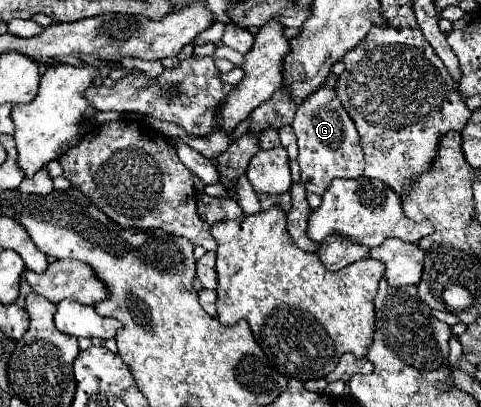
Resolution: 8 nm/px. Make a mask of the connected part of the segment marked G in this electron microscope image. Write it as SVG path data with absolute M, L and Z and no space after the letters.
M320 88L296 108L292 130L298 140L300 180L312 194L322 196L334 178L360 178L364 172L364 152L354 120L338 100L334 88Z

